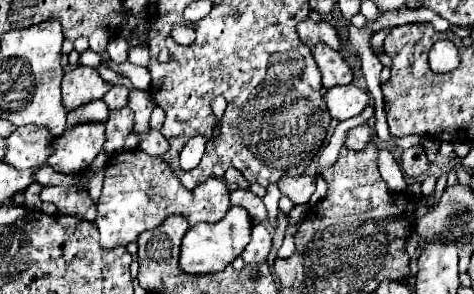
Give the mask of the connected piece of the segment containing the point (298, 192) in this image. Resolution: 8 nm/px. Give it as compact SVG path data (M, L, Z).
M300 175L300 177L282 177L278 181L278 189L282 195L290 197L296 205L304 205L310 201L312 193L316 191L316 179L310 175Z

